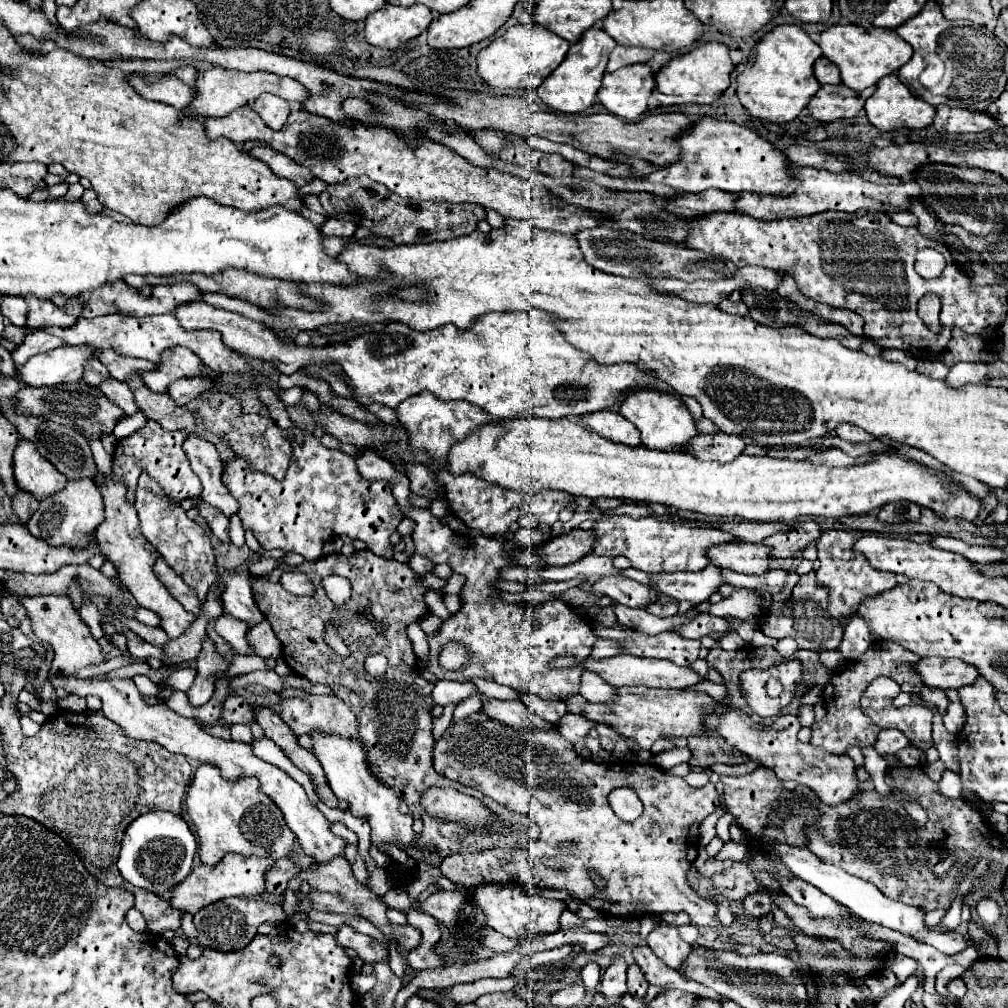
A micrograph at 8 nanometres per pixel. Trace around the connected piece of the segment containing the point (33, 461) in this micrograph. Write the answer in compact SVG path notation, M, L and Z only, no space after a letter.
M19 438L13 456L13 474L19 488L31 492L37 500L63 488L67 478L49 462L39 456L39 450L31 440Z

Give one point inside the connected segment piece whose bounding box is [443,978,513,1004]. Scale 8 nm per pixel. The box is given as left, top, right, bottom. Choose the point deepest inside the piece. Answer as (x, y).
(462, 993)

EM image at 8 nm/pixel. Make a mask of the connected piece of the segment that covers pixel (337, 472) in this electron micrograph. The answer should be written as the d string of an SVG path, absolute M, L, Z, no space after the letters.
M293 432L287 434L293 444L293 456L281 482L267 472L253 470L243 456L225 462L223 484L239 502L243 528L251 530L265 550L281 548L301 554L307 560L319 560L323 556L323 544L331 536L343 534L353 540L363 540L373 554L391 560L393 546L389 536L405 516L397 508L389 484L367 482L357 472L353 456L335 448L325 448L311 432L303 432L301 444L293 438Z

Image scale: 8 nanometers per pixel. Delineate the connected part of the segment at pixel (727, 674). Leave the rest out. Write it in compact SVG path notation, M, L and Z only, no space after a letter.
M715 648L709 652L707 656L707 662L709 666L715 666L723 678L725 678L725 686L727 686L727 692L729 692L729 704L731 706L737 706L737 708L743 708L755 722L763 722L761 716L753 714L747 706L747 700L743 696L743 690L741 690L741 672L745 672L747 668L753 668L751 662L755 662L757 666L757 660L745 660L745 666L743 666L743 660L741 660L741 650L733 650L733 652L725 652L723 648Z

